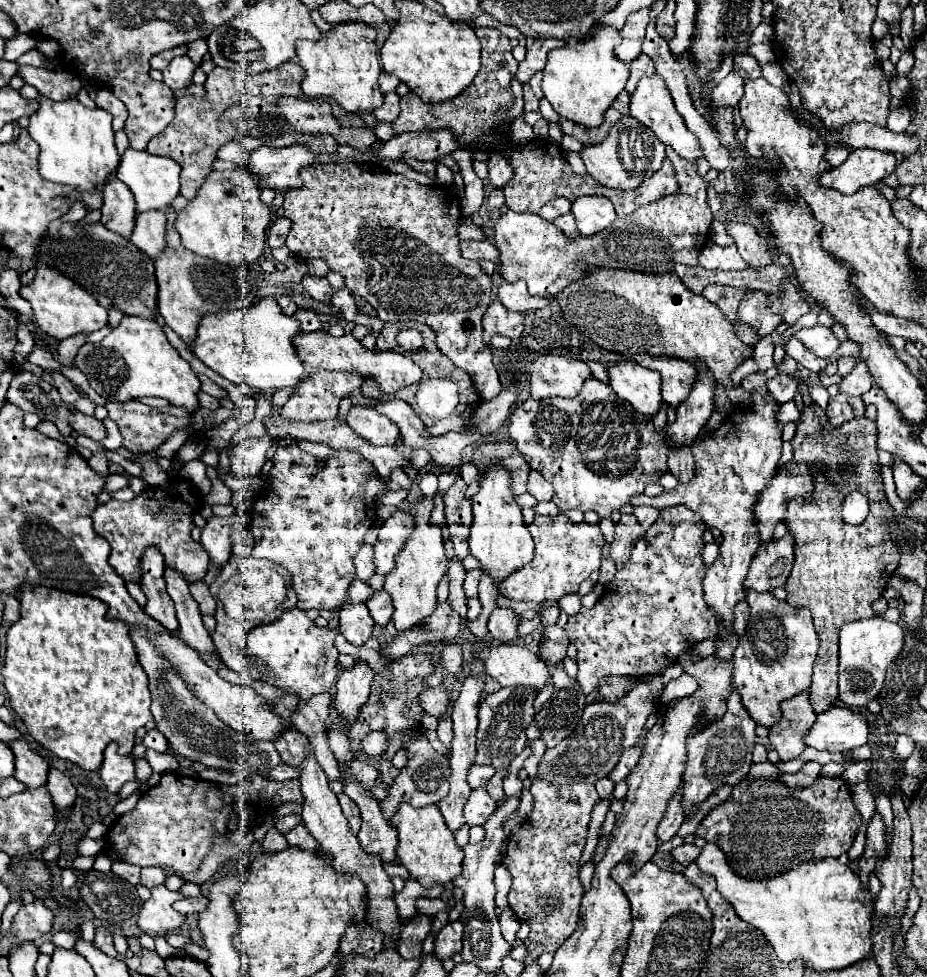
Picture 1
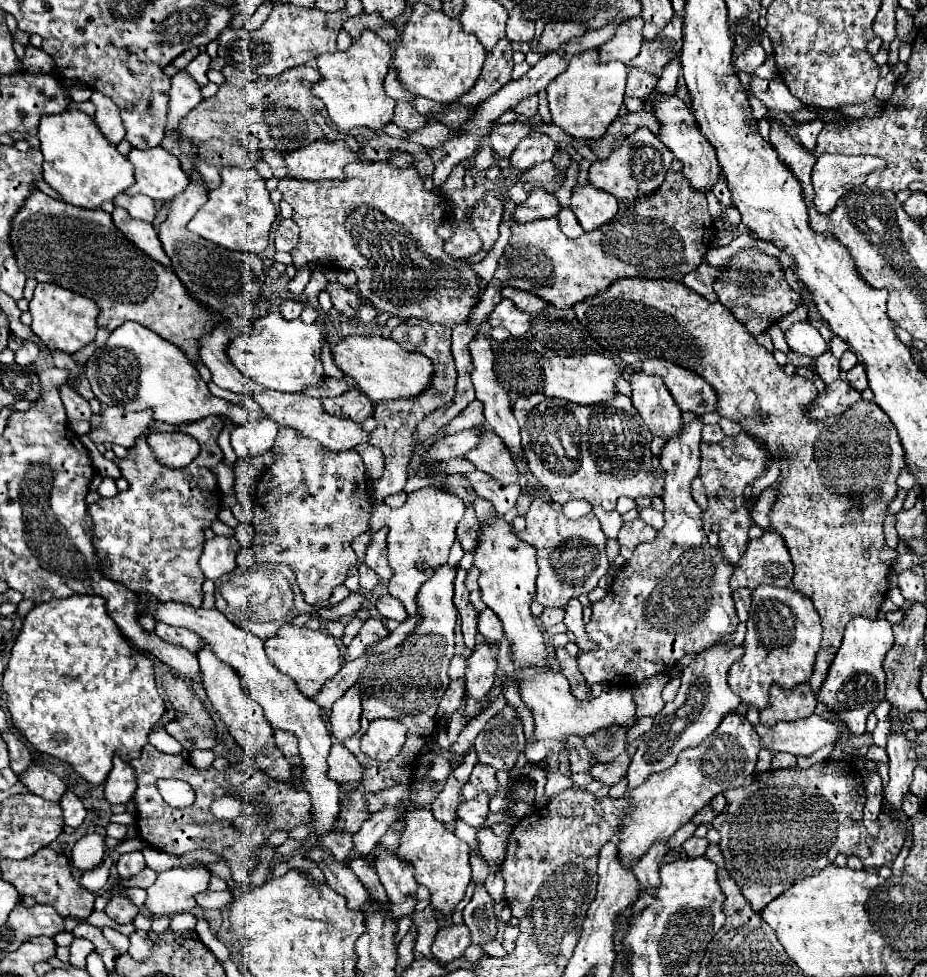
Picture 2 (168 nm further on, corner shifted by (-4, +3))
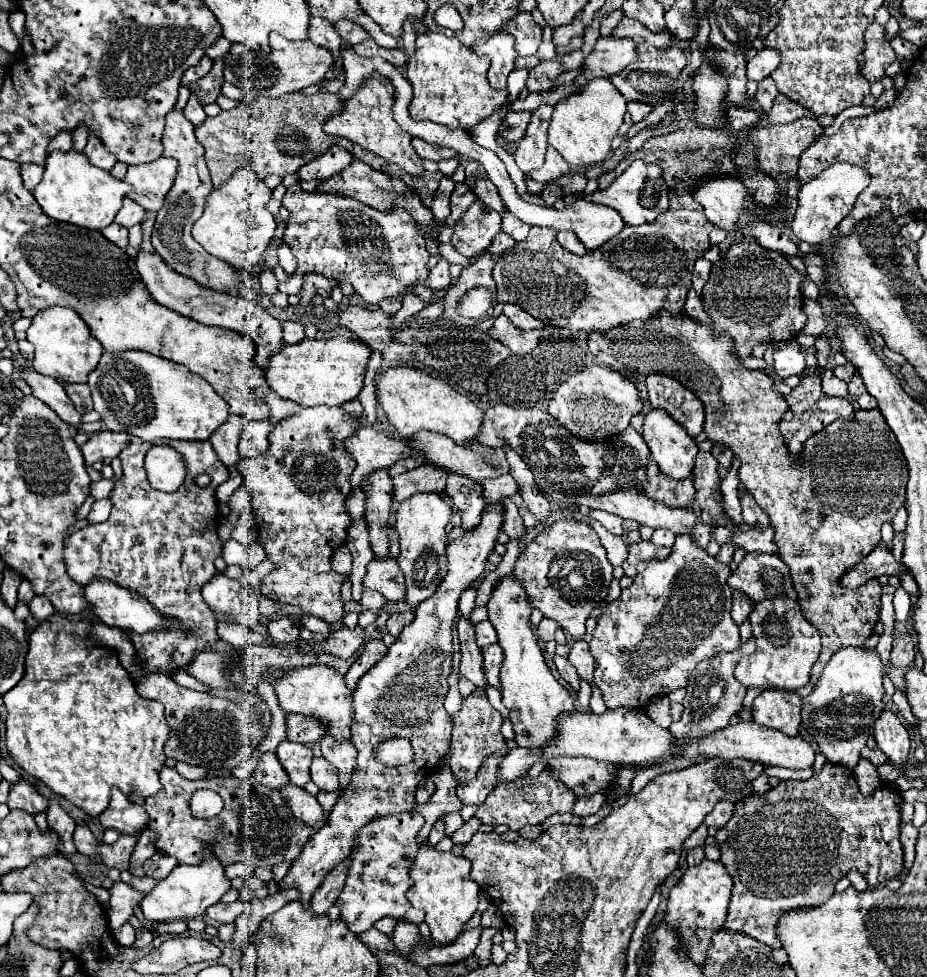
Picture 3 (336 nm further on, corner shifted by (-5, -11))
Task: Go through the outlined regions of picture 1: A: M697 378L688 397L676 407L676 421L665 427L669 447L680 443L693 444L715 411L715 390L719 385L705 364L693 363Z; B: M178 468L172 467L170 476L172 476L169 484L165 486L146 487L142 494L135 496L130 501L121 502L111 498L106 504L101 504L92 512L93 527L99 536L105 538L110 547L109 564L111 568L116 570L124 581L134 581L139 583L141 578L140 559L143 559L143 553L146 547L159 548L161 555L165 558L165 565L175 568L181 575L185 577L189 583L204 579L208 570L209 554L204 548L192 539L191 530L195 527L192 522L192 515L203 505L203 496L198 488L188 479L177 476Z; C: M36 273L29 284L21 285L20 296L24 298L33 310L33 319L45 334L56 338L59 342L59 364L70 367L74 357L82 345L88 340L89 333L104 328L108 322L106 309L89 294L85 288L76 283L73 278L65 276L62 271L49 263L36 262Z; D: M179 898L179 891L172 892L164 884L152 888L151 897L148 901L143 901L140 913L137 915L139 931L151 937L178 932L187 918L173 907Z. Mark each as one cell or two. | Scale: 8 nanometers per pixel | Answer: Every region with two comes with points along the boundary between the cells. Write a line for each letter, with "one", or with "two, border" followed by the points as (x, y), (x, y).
A: one
B: one
C: two, border (88, 333), (81, 332), (70, 335), (60, 341)
D: one

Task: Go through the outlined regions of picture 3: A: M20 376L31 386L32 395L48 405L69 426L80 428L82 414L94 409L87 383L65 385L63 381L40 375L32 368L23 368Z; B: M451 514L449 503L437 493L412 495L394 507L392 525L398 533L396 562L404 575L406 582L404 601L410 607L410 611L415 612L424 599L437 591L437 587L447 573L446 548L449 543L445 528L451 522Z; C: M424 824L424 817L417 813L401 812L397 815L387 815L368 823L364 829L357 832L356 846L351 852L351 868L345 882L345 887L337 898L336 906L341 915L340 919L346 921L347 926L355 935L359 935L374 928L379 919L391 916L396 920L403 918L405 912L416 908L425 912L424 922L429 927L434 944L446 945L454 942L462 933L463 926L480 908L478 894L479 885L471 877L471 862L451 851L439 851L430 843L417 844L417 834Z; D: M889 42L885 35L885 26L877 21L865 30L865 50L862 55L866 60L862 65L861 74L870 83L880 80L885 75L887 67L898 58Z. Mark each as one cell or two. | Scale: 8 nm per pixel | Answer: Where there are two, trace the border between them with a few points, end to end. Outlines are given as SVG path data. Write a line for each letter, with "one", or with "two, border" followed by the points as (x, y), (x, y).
A: two, border (65, 385), (63, 387), (64, 392), (72, 405), (81, 414)
B: one
C: two, border (419, 845), (408, 869), (408, 875), (412, 882), (405, 892), (407, 901), (412, 907)
D: one

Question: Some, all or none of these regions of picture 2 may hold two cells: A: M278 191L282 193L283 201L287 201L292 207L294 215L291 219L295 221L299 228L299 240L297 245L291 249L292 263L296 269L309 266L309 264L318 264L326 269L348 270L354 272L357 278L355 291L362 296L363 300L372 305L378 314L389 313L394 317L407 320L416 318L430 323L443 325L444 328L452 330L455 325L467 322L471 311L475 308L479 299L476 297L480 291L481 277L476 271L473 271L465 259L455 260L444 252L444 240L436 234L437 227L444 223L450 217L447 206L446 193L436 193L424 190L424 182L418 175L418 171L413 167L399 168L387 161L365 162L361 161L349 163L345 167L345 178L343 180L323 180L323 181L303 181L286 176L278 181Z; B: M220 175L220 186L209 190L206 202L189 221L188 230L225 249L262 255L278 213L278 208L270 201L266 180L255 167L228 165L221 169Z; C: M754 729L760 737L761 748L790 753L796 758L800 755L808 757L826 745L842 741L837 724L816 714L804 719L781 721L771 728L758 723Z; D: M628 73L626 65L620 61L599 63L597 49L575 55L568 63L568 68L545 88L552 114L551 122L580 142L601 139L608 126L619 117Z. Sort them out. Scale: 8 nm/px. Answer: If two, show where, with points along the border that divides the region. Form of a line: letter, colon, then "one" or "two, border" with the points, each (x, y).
A: one
B: one
C: one
D: one

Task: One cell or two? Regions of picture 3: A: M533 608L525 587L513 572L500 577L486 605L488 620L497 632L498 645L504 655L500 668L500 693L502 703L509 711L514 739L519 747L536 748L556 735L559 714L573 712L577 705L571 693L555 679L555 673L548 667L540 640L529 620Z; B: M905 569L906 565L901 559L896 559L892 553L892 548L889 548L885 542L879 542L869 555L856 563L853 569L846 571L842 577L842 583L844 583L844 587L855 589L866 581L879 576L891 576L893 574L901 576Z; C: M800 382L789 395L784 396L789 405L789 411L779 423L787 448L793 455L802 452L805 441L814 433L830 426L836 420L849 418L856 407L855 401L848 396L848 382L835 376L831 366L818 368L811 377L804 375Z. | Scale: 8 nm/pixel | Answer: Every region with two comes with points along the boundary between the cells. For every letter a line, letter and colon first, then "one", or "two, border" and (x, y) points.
A: one
B: one
C: two, border (821, 369), (819, 374), (821, 389), (828, 395), (848, 397)

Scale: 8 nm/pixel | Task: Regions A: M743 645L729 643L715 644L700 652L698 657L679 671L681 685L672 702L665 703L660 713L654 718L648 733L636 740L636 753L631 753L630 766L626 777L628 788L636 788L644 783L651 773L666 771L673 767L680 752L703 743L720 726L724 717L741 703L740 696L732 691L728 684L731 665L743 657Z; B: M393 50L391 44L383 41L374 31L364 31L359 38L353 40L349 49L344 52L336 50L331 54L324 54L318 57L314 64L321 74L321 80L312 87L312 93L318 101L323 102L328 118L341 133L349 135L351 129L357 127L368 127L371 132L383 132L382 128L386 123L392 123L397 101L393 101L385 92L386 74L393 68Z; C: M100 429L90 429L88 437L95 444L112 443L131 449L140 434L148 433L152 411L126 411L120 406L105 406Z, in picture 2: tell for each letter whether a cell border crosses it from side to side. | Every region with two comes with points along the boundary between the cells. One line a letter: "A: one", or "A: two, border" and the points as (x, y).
A: one
B: one
C: one

